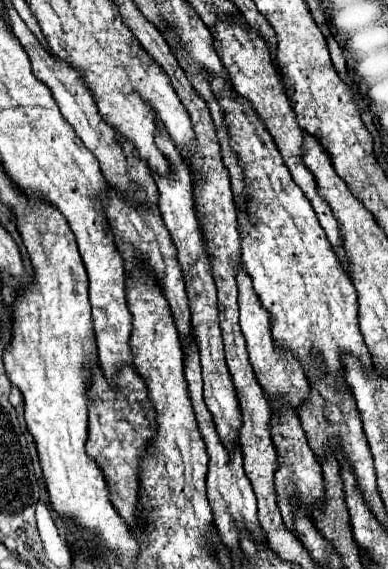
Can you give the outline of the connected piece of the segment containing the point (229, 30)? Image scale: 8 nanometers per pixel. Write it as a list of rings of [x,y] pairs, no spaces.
[[[221,17],[219,23],[217,23],[217,27],[215,27],[215,41],[213,43],[215,43],[215,49],[217,49],[219,57],[221,57],[223,67],[227,69],[227,73],[229,73],[229,77],[233,81],[235,91],[253,105],[255,113],[265,123],[265,129],[271,133],[277,149],[281,151],[283,161],[285,161],[285,165],[287,165],[293,181],[301,187],[301,191],[305,193],[305,197],[311,201],[311,205],[313,205],[313,209],[317,213],[317,219],[319,219],[323,231],[327,233],[329,243],[333,245],[333,249],[335,249],[335,253],[337,253],[337,257],[339,257],[339,261],[341,261],[341,265],[345,269],[345,273],[349,275],[351,273],[349,271],[351,269],[351,263],[347,259],[347,253],[343,251],[341,227],[339,227],[337,217],[333,215],[331,207],[321,199],[321,195],[317,191],[317,183],[315,183],[313,173],[303,163],[303,131],[301,131],[301,127],[295,121],[293,103],[289,101],[287,91],[285,91],[285,87],[279,81],[279,71],[271,63],[271,55],[269,55],[269,49],[265,45],[265,41],[255,31],[243,29],[241,25],[229,25],[229,21],[225,17]]]

